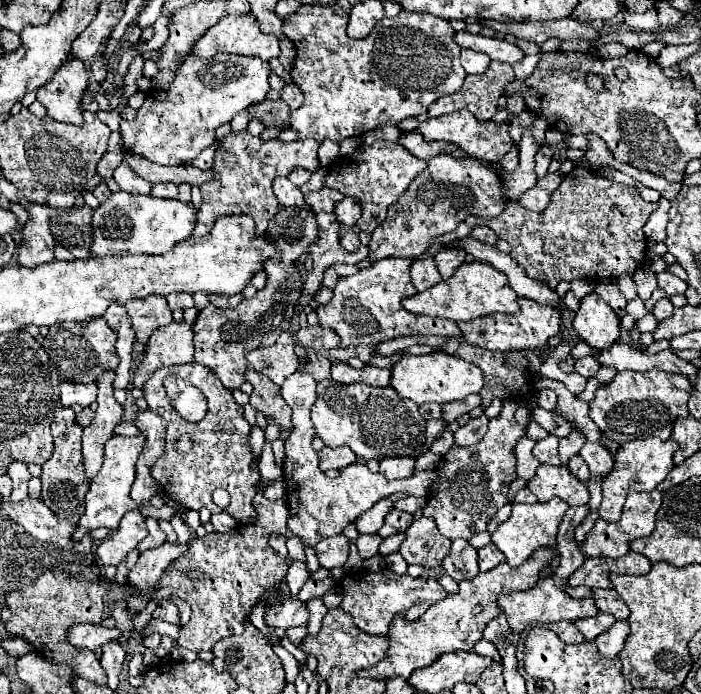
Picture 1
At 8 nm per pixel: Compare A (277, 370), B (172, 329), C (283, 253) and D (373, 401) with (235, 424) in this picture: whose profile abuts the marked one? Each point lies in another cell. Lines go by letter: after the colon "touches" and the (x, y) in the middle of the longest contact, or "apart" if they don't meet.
A: apart
B: touches (164, 366)
C: touches (221, 382)
D: apart

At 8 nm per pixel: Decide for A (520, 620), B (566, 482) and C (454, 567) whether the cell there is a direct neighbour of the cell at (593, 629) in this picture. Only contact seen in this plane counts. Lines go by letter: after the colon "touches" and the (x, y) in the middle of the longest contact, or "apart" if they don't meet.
A: touches (586, 617)
B: apart
C: apart

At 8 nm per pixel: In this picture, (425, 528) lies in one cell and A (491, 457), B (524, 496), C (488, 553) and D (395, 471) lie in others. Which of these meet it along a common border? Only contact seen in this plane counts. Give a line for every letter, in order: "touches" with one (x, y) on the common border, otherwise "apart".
A: touches (436, 526)
B: apart
C: apart
D: apart

